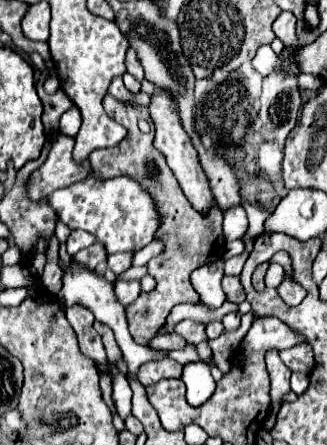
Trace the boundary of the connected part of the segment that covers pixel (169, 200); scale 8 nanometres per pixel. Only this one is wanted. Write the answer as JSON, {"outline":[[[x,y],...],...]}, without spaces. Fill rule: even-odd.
{"outline":[[[112,95],[104,97],[104,111],[110,111],[110,117],[118,121],[122,127],[126,127],[128,135],[116,145],[114,149],[98,149],[94,151],[88,161],[92,167],[94,179],[112,179],[126,175],[130,179],[138,179],[142,189],[152,195],[156,209],[160,211],[160,227],[154,235],[154,239],[160,239],[164,243],[164,249],[160,255],[148,261],[148,275],[156,279],[156,287],[150,293],[140,293],[140,297],[126,309],[128,325],[132,337],[136,337],[136,343],[146,345],[148,339],[152,339],[160,325],[164,325],[168,313],[174,305],[180,303],[200,303],[200,295],[190,283],[192,269],[198,269],[200,265],[210,263],[214,245],[218,243],[218,235],[222,233],[222,211],[214,205],[208,209],[208,213],[198,213],[192,209],[192,203],[188,197],[184,197],[180,183],[176,181],[172,169],[168,169],[168,163],[164,161],[164,155],[152,145],[152,133],[142,133],[136,125],[136,121],[146,119],[150,123],[148,107],[128,107],[120,105]]]}

